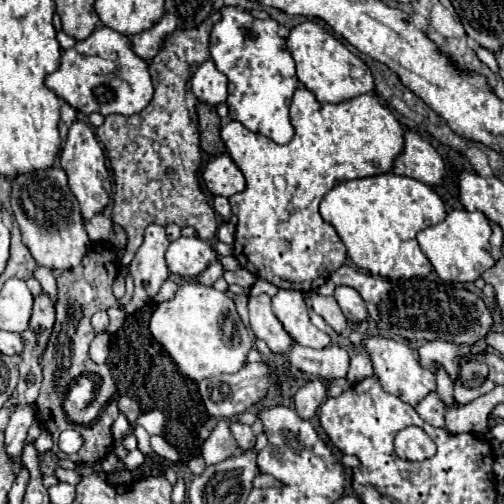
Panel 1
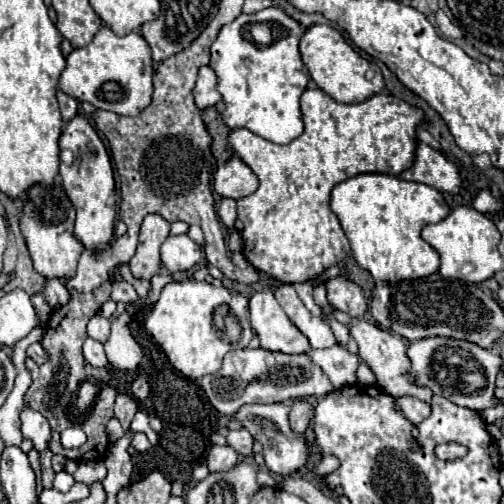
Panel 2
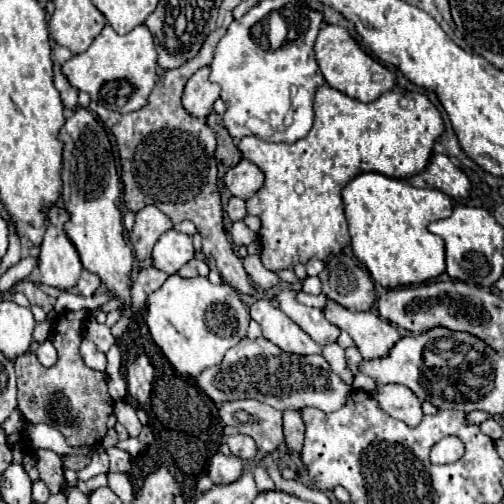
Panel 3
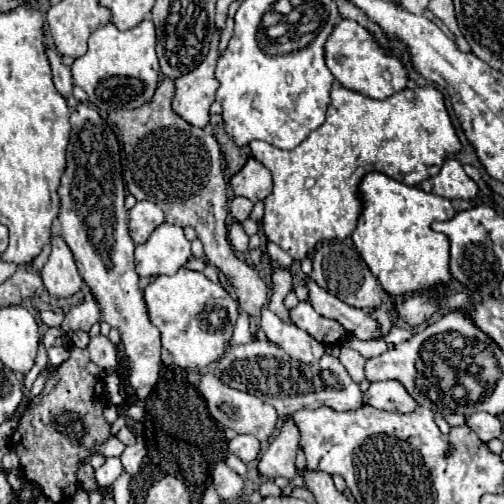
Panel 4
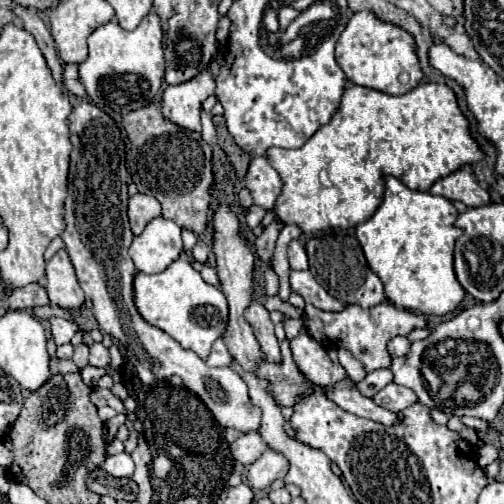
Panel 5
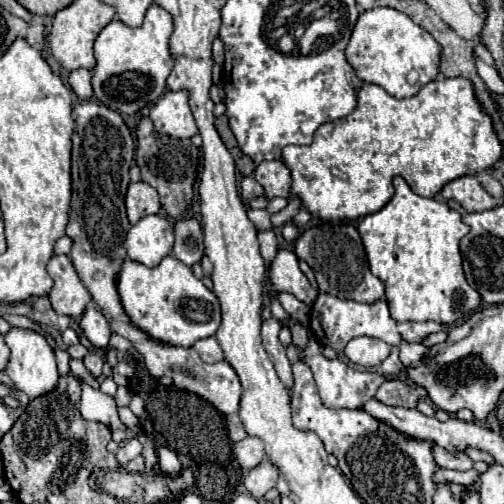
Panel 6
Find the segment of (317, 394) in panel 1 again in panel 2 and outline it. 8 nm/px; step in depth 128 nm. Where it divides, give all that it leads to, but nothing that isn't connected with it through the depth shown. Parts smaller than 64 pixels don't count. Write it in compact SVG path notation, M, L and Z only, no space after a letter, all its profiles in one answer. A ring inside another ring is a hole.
M308 398L294 400L292 402L292 412L290 412L290 426L292 426L292 430L296 430L300 434L306 432L312 414L314 414L314 410L312 410L312 402Z

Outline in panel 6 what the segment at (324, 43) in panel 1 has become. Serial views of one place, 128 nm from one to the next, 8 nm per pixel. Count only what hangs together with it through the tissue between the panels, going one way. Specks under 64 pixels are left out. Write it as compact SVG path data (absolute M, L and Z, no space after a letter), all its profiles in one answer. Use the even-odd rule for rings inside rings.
M372 8L358 16L346 46L346 60L362 82L378 84L396 98L408 98L438 76L440 44L406 14L394 8Z

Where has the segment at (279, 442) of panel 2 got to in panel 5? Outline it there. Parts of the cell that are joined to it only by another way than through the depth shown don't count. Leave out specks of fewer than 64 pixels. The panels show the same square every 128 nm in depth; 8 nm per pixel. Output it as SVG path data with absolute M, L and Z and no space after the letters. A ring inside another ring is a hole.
M80 102L72 114L70 114L70 142L72 142L72 154L70 154L70 172L68 172L68 196L64 202L64 222L66 230L62 232L62 240L66 244L66 250L70 254L70 260L76 268L76 276L80 280L80 286L84 294L92 300L92 312L104 332L108 332L112 338L124 344L128 360L134 364L136 374L142 384L150 386L162 378L180 376L184 380L184 386L190 388L194 394L202 398L202 402L208 406L208 410L214 414L216 422L224 428L236 428L240 432L252 432L260 428L260 408L256 408L250 402L248 388L244 380L238 376L232 368L210 368L206 366L192 350L184 350L176 340L172 340L166 332L160 328L148 324L138 308L134 306L134 292L132 292L132 280L136 276L136 268L132 258L128 256L128 248L134 240L134 234L130 232L126 208L128 208L128 172L126 172L126 154L124 154L124 140L114 124L114 120L102 112L92 102Z

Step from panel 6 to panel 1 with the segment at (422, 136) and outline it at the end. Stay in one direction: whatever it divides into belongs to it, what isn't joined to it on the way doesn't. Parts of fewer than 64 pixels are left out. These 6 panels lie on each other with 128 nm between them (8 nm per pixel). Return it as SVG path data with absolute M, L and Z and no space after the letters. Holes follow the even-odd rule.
M302 84L296 88L290 104L290 122L294 126L294 138L288 144L276 144L262 134L250 132L238 120L226 122L220 130L230 158L246 178L244 192L228 198L232 214L238 218L234 258L242 268L278 288L312 292L328 280L332 268L340 268L346 260L346 248L336 230L320 218L318 204L322 196L340 182L390 172L392 160L402 152L404 130L394 112L382 106L374 94L362 94L340 104L322 104Z

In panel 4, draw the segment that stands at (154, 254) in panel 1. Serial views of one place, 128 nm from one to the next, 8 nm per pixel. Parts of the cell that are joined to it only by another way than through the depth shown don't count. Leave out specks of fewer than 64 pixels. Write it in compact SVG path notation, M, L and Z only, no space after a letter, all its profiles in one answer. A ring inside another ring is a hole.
M136 202L130 210L130 238L134 244L144 244L148 236L164 222L164 212L154 202Z

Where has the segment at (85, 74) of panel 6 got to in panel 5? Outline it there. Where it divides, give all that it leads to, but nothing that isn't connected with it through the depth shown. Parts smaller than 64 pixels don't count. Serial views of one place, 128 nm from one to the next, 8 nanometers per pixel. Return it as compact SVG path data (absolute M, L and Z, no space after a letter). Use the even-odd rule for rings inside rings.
M66 64L64 66L64 86L74 96L86 98L86 90L84 90L84 86L79 82L78 66L76 64Z

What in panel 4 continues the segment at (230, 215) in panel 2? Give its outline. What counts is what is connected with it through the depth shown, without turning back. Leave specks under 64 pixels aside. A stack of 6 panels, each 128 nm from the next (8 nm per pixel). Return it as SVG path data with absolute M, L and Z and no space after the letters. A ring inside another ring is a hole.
M236 196L232 202L230 202L230 214L236 218L236 220L246 220L252 212L252 202L248 198L242 198L242 196Z

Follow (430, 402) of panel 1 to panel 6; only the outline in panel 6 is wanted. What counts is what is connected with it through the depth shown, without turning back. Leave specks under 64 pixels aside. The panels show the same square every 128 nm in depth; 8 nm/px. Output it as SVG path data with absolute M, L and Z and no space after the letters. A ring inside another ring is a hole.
M386 380L376 392L376 400L380 400L382 404L402 408L416 408L420 398L420 390L406 380Z

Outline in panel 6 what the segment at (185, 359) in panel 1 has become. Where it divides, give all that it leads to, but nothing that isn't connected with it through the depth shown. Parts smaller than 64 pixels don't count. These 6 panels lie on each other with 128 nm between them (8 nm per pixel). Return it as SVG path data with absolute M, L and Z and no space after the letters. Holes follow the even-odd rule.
M166 256L156 268L126 260L120 270L118 292L130 320L162 342L194 346L198 340L214 336L220 326L220 302L216 294L192 274L190 266L174 256Z

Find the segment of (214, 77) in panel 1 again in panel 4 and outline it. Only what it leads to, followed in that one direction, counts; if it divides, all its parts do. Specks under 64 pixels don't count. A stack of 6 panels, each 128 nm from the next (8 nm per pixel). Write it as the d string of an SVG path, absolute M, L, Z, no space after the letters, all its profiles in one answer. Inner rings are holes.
M214 34L208 56L188 74L176 78L176 96L172 108L192 126L206 128L210 106L216 98L218 80L214 78L214 68L218 60L218 34Z

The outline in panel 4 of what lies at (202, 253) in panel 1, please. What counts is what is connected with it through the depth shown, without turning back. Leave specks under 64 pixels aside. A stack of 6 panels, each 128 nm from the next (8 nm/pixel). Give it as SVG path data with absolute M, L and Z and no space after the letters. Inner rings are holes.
M160 224L146 244L136 246L136 272L140 278L152 274L176 274L192 258L184 230L174 224Z

